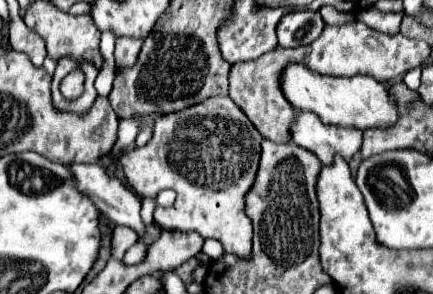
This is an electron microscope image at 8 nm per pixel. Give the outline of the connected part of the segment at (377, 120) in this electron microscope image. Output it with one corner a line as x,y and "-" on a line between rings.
290,63
282,75
282,91
296,111
312,111
326,125
364,131
374,127
390,127
398,121
398,107
388,87
370,75
330,77
318,75
300,63

